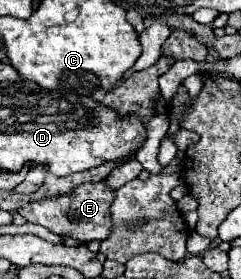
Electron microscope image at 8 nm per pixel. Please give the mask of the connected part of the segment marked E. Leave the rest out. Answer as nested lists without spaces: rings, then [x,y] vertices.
[[[103,181],[99,183],[83,183],[75,191],[59,197],[45,197],[41,201],[29,203],[29,207],[19,209],[21,217],[25,217],[29,223],[43,225],[51,233],[63,235],[63,237],[73,237],[81,243],[89,243],[93,239],[103,241],[109,237],[113,223],[111,223],[111,203],[115,199],[115,191],[107,187]]]

